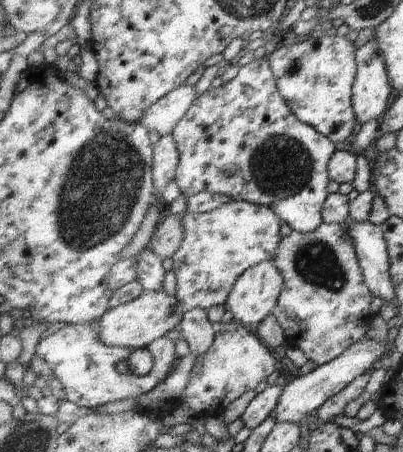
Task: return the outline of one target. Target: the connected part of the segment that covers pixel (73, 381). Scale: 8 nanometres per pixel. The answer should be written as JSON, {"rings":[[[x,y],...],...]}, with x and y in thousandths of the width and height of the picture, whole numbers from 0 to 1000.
{"rings":[[[241,710],[141,721],[109,739],[89,765],[89,785],[129,812],[132,830],[154,847],[161,881],[191,898],[233,905],[273,887],[345,881],[407,847],[424,827],[427,812],[437,812],[434,754],[407,743],[365,768],[382,788],[382,816],[367,830],[328,832],[318,823],[298,825],[293,803],[318,794],[333,774],[261,761],[246,741],[238,741],[238,715]]]}

